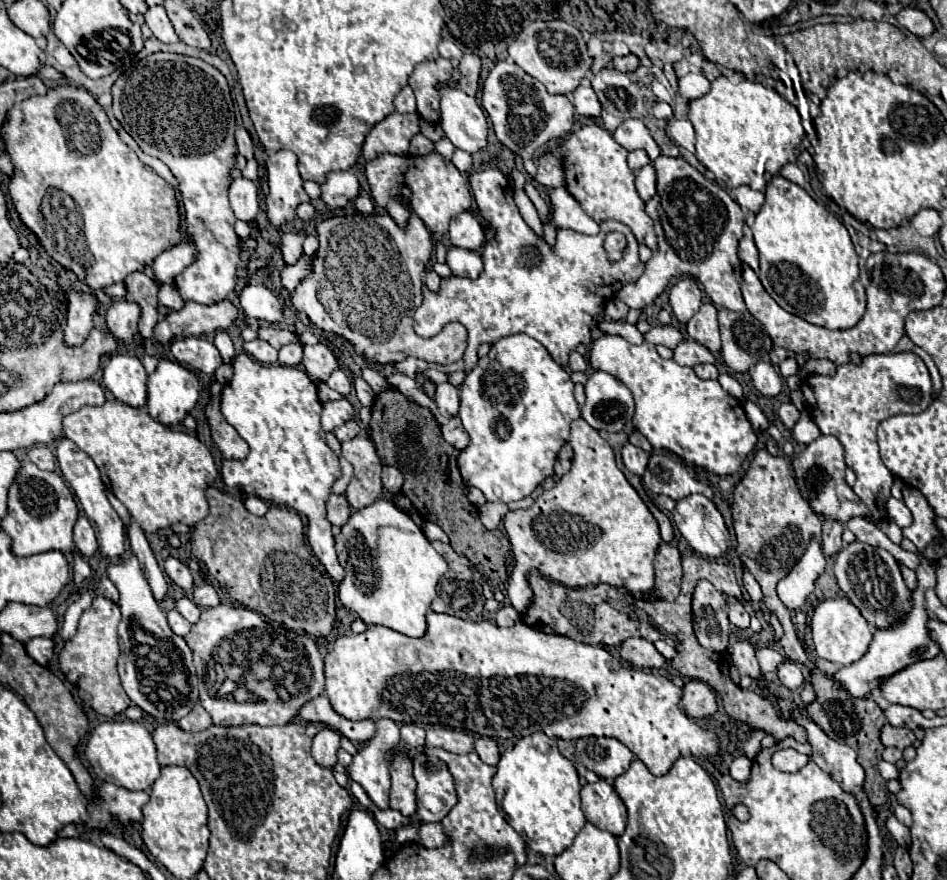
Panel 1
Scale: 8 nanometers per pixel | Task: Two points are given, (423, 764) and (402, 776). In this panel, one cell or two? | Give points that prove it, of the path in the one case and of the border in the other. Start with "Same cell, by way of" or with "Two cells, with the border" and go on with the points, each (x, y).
Two cells, with the border (408, 816), (413, 815), (417, 809), (417, 785), (416, 780), (412, 775), (412, 755)

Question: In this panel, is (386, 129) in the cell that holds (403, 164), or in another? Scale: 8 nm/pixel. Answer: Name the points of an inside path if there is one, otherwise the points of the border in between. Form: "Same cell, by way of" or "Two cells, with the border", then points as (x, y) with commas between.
Two cells, with the border (368, 162), (373, 161), (375, 158), (378, 158), (378, 155), (381, 155), (382, 153), (391, 153), (394, 155), (409, 154)

